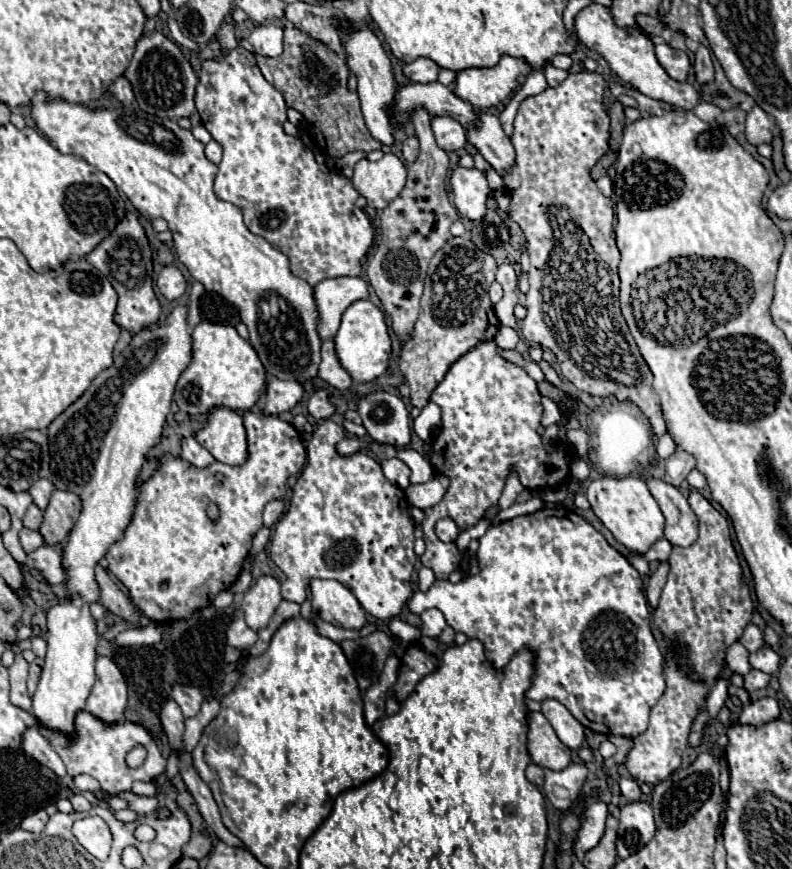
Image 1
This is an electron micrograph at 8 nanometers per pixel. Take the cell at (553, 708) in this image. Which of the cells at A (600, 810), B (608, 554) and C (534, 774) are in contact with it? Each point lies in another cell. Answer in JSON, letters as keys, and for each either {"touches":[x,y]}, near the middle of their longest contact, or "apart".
{"A":"apart","B":{"touches":[566,708]},"C":"apart"}

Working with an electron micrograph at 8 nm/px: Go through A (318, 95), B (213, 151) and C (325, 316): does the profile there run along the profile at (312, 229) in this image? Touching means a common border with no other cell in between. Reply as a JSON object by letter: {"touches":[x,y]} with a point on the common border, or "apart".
{"A":{"touches":[269,82]},"B":{"touches":[222,149]},"C":{"touches":[338,276]}}

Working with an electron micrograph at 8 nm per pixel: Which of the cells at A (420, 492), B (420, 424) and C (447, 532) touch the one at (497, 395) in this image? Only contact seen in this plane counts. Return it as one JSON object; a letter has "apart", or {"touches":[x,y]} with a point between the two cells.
{"A":{"touches":[444,493]},"B":{"touches":[440,417]},"C":{"touches":[436,533]}}

